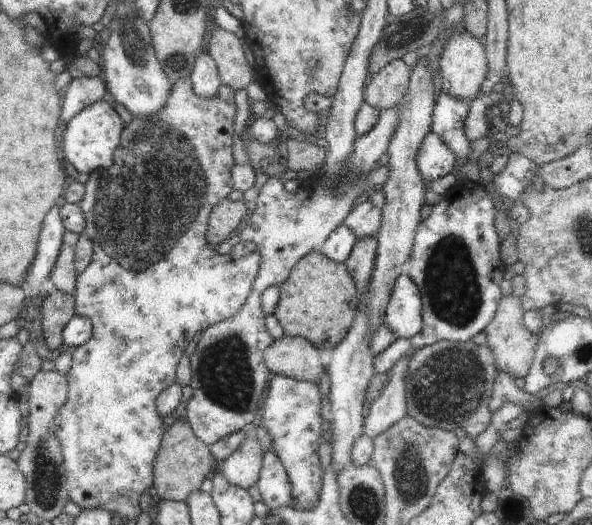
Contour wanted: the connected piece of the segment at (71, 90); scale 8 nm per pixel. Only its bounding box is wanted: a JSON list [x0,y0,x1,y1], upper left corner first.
[61,77,107,122]

